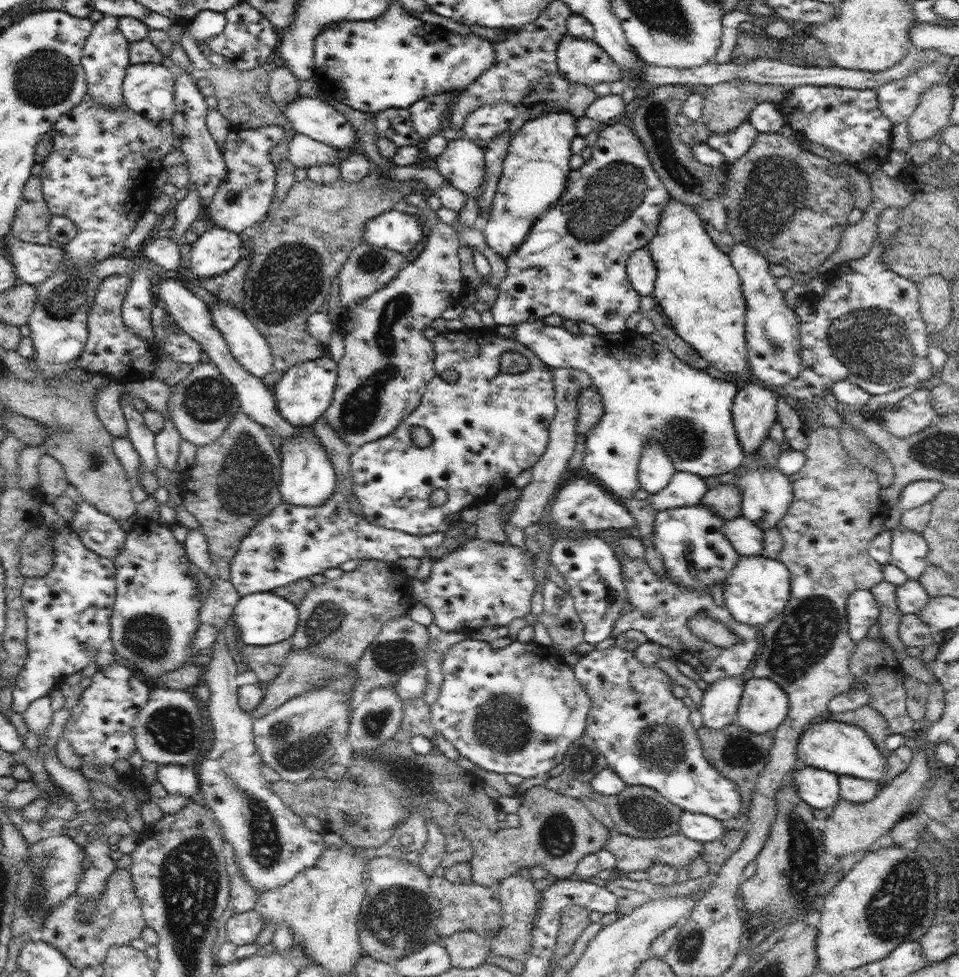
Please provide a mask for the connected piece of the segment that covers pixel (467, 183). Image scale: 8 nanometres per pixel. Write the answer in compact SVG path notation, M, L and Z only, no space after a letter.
M456 139L448 141L445 149L437 156L438 171L449 184L472 196L478 203L480 186L486 174L485 149L474 141Z

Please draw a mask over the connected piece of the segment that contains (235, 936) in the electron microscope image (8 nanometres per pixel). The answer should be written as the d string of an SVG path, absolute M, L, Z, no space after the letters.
M256 909L240 914L234 913L227 921L226 937L237 946L252 943L258 938L264 926L260 913L256 913Z

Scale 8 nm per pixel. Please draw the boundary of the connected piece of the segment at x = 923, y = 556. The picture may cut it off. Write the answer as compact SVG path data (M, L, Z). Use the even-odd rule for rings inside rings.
M898 524L892 532L891 563L904 571L910 580L918 577L928 565L928 544L921 533Z

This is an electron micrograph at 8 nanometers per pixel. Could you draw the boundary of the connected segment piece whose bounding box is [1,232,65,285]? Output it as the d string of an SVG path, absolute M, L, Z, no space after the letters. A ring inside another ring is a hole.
M11 232L4 236L1 251L13 265L19 283L33 285L49 278L65 260L62 246L26 243Z

